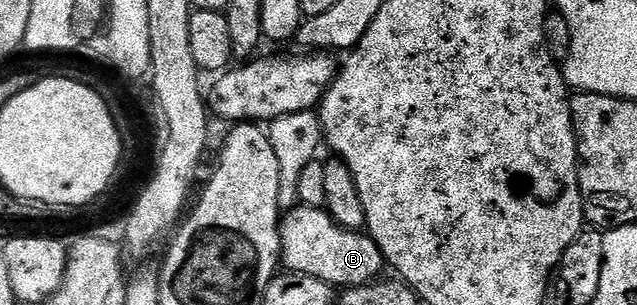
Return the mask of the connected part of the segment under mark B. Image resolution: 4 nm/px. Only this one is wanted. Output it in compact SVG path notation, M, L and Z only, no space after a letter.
M299 205L283 212L280 220L280 257L289 272L318 277L334 289L366 287L385 274L384 255L364 231L347 231L319 207Z

